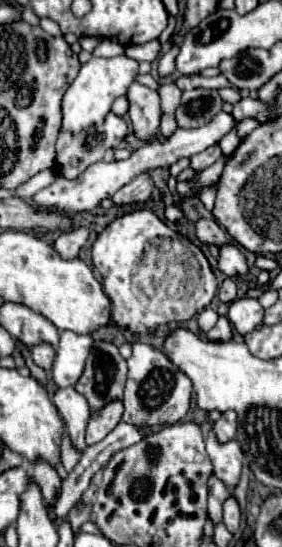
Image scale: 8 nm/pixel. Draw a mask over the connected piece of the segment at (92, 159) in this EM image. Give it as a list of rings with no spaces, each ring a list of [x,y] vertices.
[[[109,112],[105,116],[105,122],[99,126],[99,124],[93,124],[91,128],[81,130],[81,132],[69,132],[69,130],[61,130],[59,132],[59,138],[57,138],[57,158],[55,158],[55,166],[57,166],[57,172],[59,176],[63,178],[79,178],[91,164],[103,160],[103,154],[107,148],[117,148],[123,138],[127,136],[127,124],[123,118],[115,116],[113,112]]]

